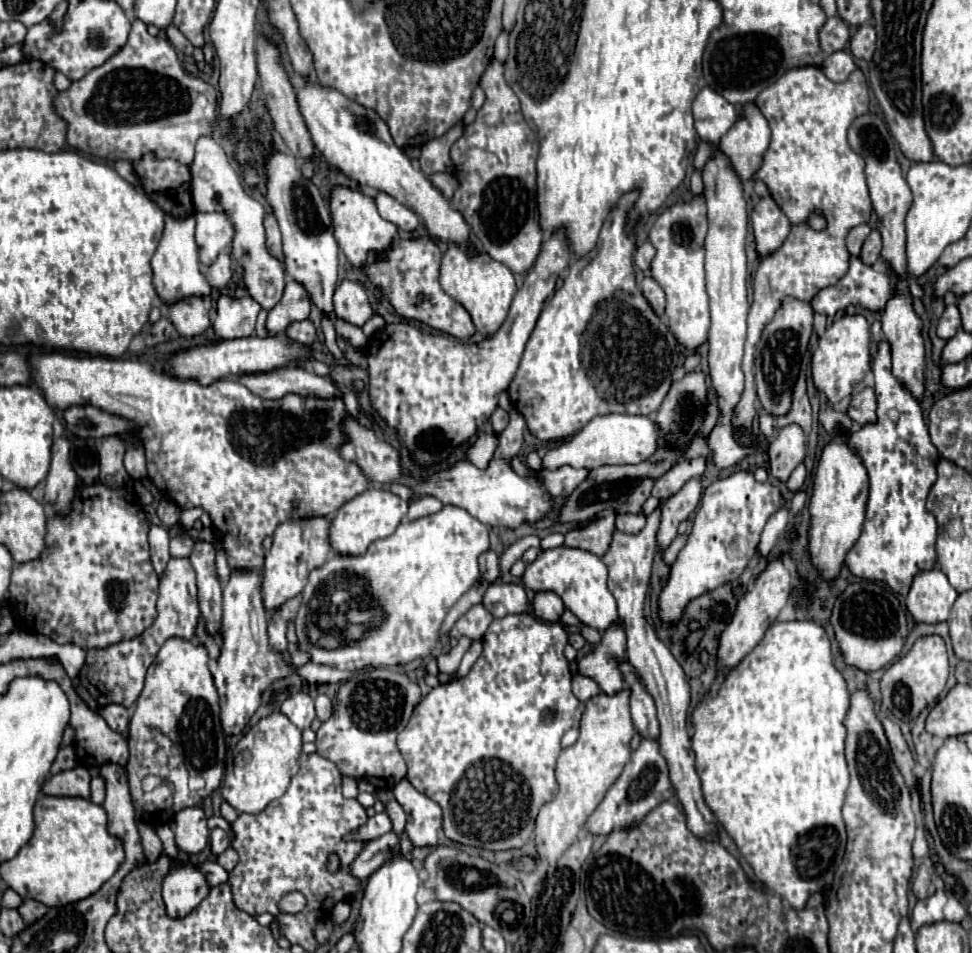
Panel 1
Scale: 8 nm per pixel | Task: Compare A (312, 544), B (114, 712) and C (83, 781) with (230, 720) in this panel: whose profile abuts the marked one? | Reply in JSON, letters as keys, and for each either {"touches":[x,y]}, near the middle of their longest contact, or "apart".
{"A":{"touches":[261,591]},"B":"apart","C":"apart"}

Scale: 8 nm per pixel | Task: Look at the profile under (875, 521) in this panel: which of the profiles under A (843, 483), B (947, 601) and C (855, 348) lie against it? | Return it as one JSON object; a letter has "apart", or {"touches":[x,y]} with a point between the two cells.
{"A":{"touches":[867,495]},"B":{"touches":[913,579]},"C":{"touches":[872,361]}}

